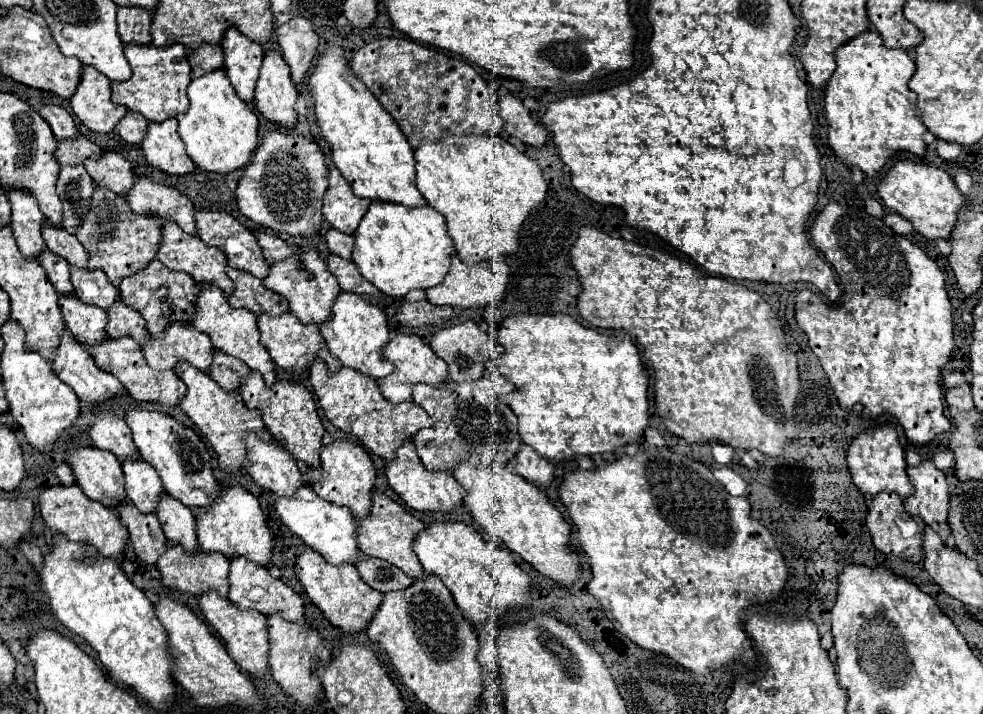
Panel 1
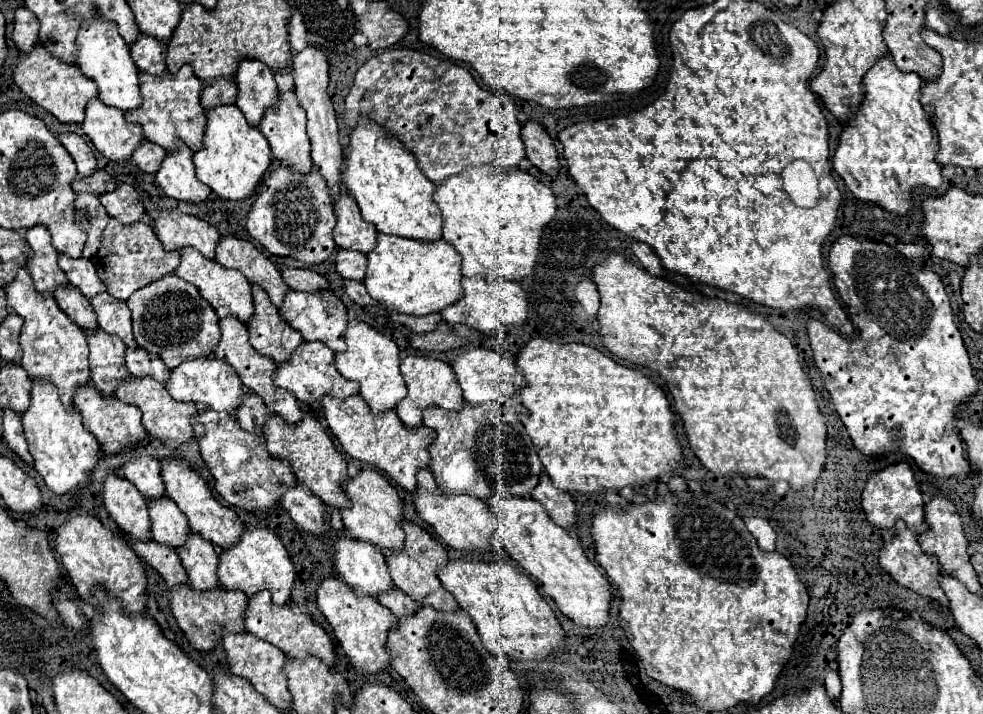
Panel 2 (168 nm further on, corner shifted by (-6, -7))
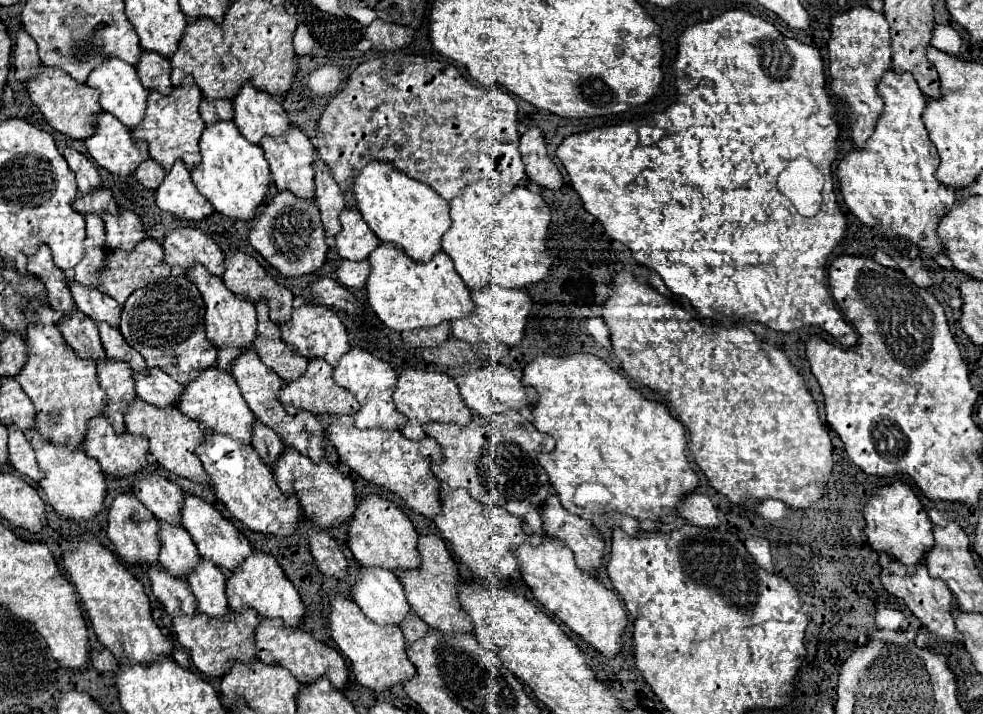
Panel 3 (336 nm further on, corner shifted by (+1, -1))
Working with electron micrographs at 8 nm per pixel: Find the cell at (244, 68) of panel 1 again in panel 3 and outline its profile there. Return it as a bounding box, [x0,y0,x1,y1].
[233,81,289,143]

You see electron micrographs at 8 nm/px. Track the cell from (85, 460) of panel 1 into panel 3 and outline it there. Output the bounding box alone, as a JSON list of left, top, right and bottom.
[107,493,159,565]

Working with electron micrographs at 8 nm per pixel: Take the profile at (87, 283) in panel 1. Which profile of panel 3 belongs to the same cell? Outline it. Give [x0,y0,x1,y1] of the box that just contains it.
[97,321,145,369]

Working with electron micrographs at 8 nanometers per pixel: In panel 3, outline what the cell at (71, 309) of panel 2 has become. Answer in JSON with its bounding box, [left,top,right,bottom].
[57,309,105,361]

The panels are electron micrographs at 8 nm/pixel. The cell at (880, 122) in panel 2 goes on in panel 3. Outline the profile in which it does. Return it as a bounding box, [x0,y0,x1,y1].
[837,71,945,259]

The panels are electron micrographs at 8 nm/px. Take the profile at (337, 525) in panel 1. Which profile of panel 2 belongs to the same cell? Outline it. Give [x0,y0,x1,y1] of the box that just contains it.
[332,531,394,597]

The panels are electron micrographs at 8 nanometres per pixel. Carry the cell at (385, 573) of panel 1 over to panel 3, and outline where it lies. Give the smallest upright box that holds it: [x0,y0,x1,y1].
[401,613,429,645]

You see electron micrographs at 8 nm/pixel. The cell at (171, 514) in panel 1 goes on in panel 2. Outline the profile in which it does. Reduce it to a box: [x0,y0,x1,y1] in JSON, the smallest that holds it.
[178,535,218,591]

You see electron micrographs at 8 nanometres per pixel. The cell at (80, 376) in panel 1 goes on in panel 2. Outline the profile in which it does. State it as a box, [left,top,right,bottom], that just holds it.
[74,385,146,455]

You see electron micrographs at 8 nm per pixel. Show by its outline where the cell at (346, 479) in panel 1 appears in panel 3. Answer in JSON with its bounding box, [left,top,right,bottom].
[349,495,419,571]

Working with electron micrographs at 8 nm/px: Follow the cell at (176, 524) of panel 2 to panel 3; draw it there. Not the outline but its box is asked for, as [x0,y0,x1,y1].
[159,521,199,579]

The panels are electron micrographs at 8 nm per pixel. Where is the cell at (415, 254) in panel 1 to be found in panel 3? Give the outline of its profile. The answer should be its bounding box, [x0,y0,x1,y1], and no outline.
[367,243,473,331]

